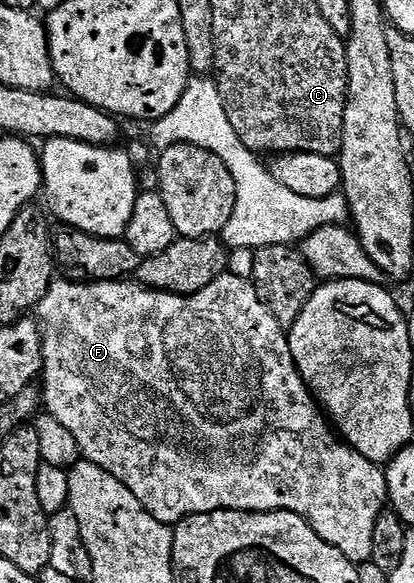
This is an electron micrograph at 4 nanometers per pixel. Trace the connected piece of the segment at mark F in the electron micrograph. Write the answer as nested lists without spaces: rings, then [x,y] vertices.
[[[231,274],[219,276],[214,282],[210,282],[210,286],[206,286],[206,290],[202,290],[193,296],[175,296],[169,292],[155,292],[152,288],[145,288],[139,282],[125,282],[122,280],[93,280],[91,282],[81,282],[78,280],[65,280],[63,278],[53,279],[52,288],[46,294],[46,298],[42,298],[42,302],[34,309],[35,319],[38,321],[41,332],[44,333],[44,371],[42,373],[42,404],[46,409],[47,415],[52,416],[58,422],[62,422],[62,426],[66,426],[66,430],[70,430],[70,434],[74,434],[74,438],[80,447],[80,455],[85,460],[89,460],[91,464],[96,464],[102,470],[106,470],[114,478],[118,478],[118,482],[122,482],[134,494],[134,498],[138,498],[138,502],[142,502],[142,506],[153,516],[158,518],[158,522],[175,526],[180,521],[185,520],[187,516],[197,516],[198,514],[206,514],[207,512],[293,512],[313,528],[323,540],[330,546],[334,546],[338,550],[342,550],[342,554],[350,563],[357,566],[369,563],[372,559],[372,547],[374,546],[374,522],[378,522],[378,518],[386,511],[388,504],[388,487],[386,486],[386,478],[384,477],[384,468],[381,465],[370,462],[366,458],[362,458],[362,454],[358,454],[358,450],[354,450],[347,442],[341,442],[337,433],[334,431],[333,425],[326,419],[325,413],[319,404],[316,403],[308,387],[304,384],[300,372],[296,369],[296,363],[292,357],[292,351],[288,345],[286,329],[278,322],[278,318],[274,318],[274,314],[270,314],[270,310],[258,298],[256,286],[251,280],[243,280]]]

